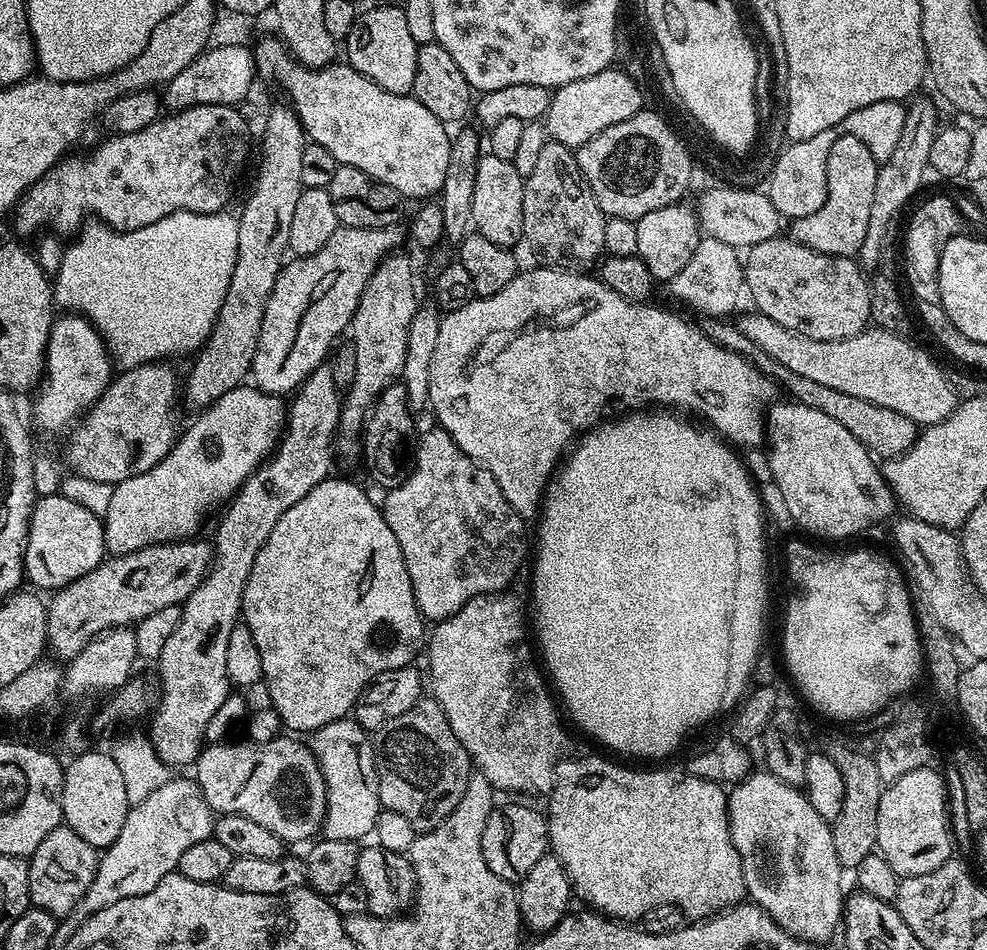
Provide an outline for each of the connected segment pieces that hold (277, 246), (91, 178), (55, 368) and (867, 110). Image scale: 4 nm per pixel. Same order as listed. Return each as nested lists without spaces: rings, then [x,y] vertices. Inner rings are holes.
[[[273,106],[270,110],[270,118],[266,125],[266,132],[262,135],[262,142],[264,145],[260,148],[260,173],[256,176],[256,181],[252,184],[252,193],[248,196],[248,201],[244,204],[244,209],[240,212],[238,217],[238,258],[236,259],[236,265],[234,266],[234,274],[230,274],[230,286],[226,290],[226,298],[222,302],[222,310],[218,310],[218,318],[214,322],[212,327],[212,333],[208,335],[208,341],[204,343],[203,348],[199,349],[195,353],[194,359],[196,361],[192,364],[192,369],[188,372],[188,377],[183,377],[182,380],[182,404],[192,411],[192,414],[199,414],[208,408],[214,402],[218,402],[218,398],[222,398],[222,394],[230,394],[230,390],[241,387],[249,379],[252,371],[252,363],[254,362],[254,354],[258,350],[258,334],[262,334],[262,318],[266,314],[266,302],[270,298],[270,294],[274,290],[274,282],[278,282],[278,274],[281,268],[286,263],[286,253],[288,252],[288,239],[290,238],[290,222],[294,222],[294,206],[298,206],[298,198],[304,193],[304,183],[302,182],[302,150],[306,143],[306,137],[304,135],[304,127],[300,124],[300,119],[296,116],[296,113],[292,111],[291,107]]]
[[[207,104],[161,115],[159,120],[146,126],[146,130],[138,130],[138,134],[112,134],[104,139],[108,140],[102,141],[89,156],[69,155],[51,172],[28,187],[28,191],[20,197],[14,209],[18,231],[39,233],[43,224],[49,224],[53,233],[76,234],[89,217],[92,217],[117,232],[129,232],[142,226],[150,226],[175,212],[224,212],[228,199],[236,188],[236,179],[248,160],[250,133],[239,107],[230,104]]]
[[[64,314],[61,320],[60,317],[53,319],[44,355],[44,375],[35,393],[36,401],[32,404],[32,416],[37,426],[44,432],[63,433],[69,425],[79,421],[104,393],[106,386],[112,383],[112,368],[114,361],[108,345],[85,316]]]
[[[899,100],[874,102],[870,106],[862,106],[862,110],[854,110],[854,114],[846,114],[842,118],[839,128],[822,130],[822,134],[814,134],[814,138],[791,141],[787,146],[779,149],[776,164],[766,179],[766,194],[770,202],[784,218],[795,218],[814,214],[824,205],[828,193],[826,182],[826,166],[830,158],[830,146],[834,146],[836,139],[843,134],[854,134],[874,154],[878,162],[886,161],[890,154],[894,154],[898,146],[898,138],[902,138],[902,126],[906,126],[907,107]]]

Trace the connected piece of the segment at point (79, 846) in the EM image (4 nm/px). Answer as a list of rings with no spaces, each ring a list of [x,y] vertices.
[[[61,826],[50,830],[38,850],[28,860],[28,881],[30,882],[29,901],[35,907],[46,910],[51,916],[63,918],[69,916],[78,906],[78,902],[90,890],[94,874],[100,865],[98,850],[90,842],[78,838],[74,830]]]

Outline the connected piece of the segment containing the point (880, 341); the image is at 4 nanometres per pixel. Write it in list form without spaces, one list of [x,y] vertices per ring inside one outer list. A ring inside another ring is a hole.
[[[749,310],[738,327],[750,342],[754,342],[757,352],[765,352],[774,362],[782,362],[786,370],[794,370],[794,374],[802,374],[802,378],[810,378],[814,382],[822,382],[822,386],[830,386],[830,390],[838,390],[842,394],[850,394],[854,398],[866,398],[878,406],[886,406],[886,410],[898,410],[898,414],[906,414],[917,426],[937,424],[946,419],[958,403],[958,395],[952,389],[950,381],[944,377],[944,372],[919,348],[911,344],[899,332],[887,332],[875,326],[858,333],[854,338],[841,340],[815,340],[800,336],[797,332],[786,330],[786,326],[778,326],[774,318],[766,318],[766,314]]]

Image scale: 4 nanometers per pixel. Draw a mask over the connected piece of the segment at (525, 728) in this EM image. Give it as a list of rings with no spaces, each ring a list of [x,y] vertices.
[[[502,591],[490,596],[470,598],[462,610],[439,621],[433,627],[436,628],[433,632],[431,629],[426,640],[430,692],[432,688],[431,695],[442,706],[450,722],[450,730],[454,730],[458,742],[462,742],[471,763],[480,767],[477,768],[479,775],[485,776],[493,788],[525,794],[548,794],[551,793],[552,783],[556,781],[556,765],[565,755],[564,728],[552,705],[553,693],[538,664],[536,669],[532,661],[534,648],[530,643],[529,629],[528,632],[524,629],[524,604],[518,597],[508,595],[507,591]]]

